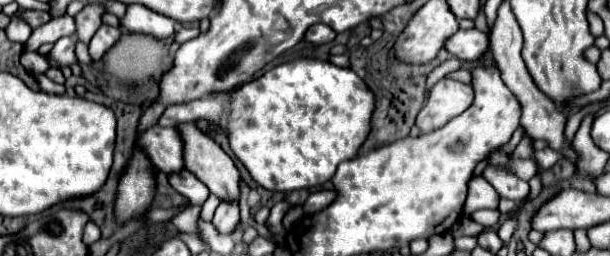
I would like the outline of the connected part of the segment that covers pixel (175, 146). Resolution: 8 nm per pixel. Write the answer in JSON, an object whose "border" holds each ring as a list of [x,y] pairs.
{"border":[[[155,125],[147,129],[137,139],[137,143],[145,147],[145,151],[149,153],[151,161],[159,171],[179,173],[185,169],[185,161],[183,161],[185,143],[181,141],[181,131],[177,127]]]}

